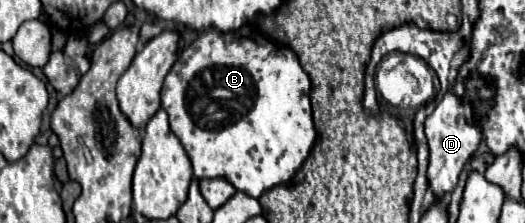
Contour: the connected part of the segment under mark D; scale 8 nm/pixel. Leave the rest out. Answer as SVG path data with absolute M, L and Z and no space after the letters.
M468 80L468 100L474 102L478 98L482 98L484 102L472 106L472 104L462 104L462 100L454 94L446 94L442 98L442 102L436 106L436 110L426 118L426 138L428 138L428 148L430 148L430 164L428 164L428 186L432 188L436 200L442 200L448 192L452 192L458 184L458 176L466 164L466 160L470 160L470 156L474 154L474 150L478 148L480 140L482 140L482 132L478 126L472 126L470 120L472 118L480 118L486 114L488 106L492 104L492 86L484 80Z

